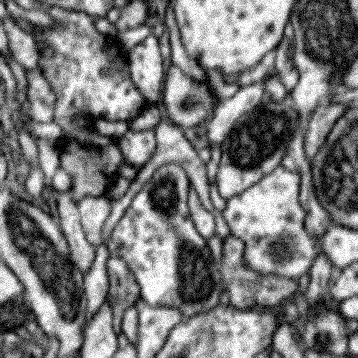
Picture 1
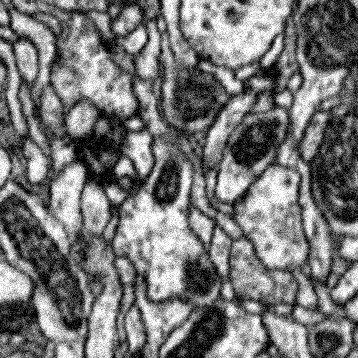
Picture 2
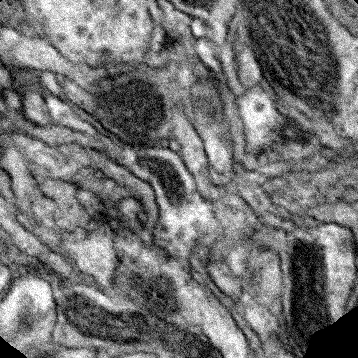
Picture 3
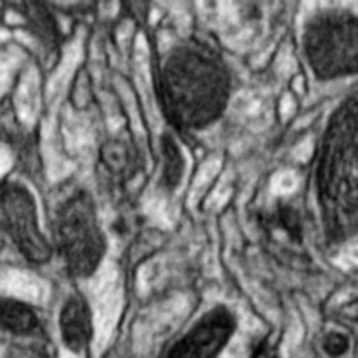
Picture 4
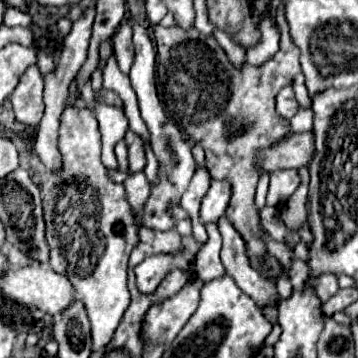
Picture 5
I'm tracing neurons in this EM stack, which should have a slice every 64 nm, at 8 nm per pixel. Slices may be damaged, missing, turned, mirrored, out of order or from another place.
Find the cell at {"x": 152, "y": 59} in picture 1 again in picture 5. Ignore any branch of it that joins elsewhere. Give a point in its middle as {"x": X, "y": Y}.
{"x": 156, "y": 9}

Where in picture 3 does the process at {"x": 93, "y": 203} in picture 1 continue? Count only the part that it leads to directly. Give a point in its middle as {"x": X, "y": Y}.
{"x": 127, "y": 240}

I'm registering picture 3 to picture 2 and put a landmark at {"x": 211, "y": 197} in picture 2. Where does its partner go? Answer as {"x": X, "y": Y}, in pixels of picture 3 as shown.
{"x": 215, "y": 170}

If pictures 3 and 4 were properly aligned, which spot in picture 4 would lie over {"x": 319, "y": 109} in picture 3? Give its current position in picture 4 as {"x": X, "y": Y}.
{"x": 329, "y": 225}

